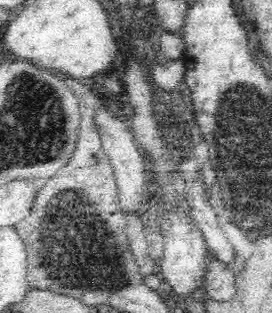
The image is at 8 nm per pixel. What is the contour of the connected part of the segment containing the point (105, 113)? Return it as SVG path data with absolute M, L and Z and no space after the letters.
M101 98L94 108L94 125L96 125L99 134L100 145L113 168L112 176L114 176L119 190L121 210L128 211L128 213L130 211L142 212L140 202L142 202L145 192L144 180L147 172L143 165L143 153L136 144L133 133L128 131L123 120L119 118L119 112L120 110L116 110L112 106L112 100Z

